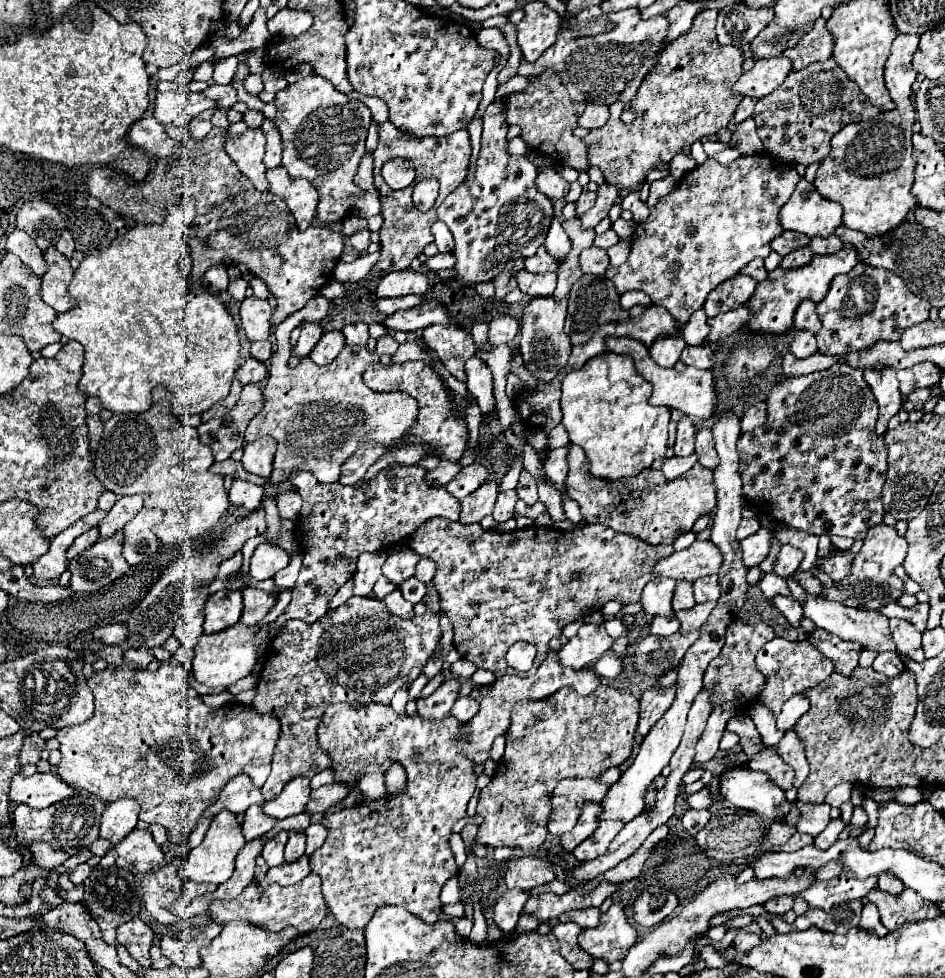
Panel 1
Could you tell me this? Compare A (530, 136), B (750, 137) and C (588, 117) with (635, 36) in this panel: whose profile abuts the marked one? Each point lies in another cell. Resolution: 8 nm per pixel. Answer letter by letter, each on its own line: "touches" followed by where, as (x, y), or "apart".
A: touches (563, 85)
B: apart
C: touches (598, 104)

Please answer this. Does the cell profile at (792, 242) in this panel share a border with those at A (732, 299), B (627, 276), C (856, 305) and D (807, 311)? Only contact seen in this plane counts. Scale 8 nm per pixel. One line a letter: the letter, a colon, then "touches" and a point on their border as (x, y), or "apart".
A: apart
B: touches (774, 239)
C: apart
D: apart

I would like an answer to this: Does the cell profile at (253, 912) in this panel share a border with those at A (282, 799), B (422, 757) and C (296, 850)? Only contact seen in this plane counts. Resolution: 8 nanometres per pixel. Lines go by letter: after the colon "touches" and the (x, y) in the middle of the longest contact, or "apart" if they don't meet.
A: apart
B: touches (320, 889)
C: apart

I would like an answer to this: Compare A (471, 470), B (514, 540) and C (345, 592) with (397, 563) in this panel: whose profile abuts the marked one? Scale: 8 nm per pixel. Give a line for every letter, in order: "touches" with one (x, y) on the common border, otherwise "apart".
A: apart
B: touches (413, 550)
C: apart

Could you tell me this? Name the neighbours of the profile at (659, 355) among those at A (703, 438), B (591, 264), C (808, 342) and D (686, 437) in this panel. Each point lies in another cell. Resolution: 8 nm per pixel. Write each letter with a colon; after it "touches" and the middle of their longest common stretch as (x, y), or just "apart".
A: apart
B: apart
C: apart
D: apart

